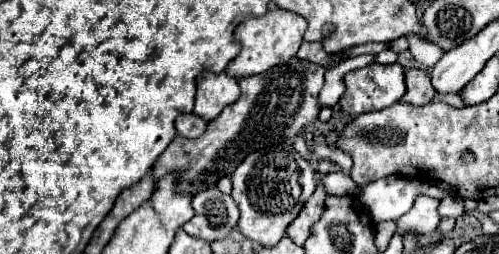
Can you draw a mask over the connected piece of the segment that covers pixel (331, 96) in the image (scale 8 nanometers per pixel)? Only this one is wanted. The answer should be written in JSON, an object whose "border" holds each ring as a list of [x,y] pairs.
{"border":[[[358,55],[358,57],[350,57],[350,59],[344,59],[340,61],[338,65],[330,67],[326,71],[326,83],[322,87],[322,93],[320,93],[320,107],[324,105],[330,105],[334,107],[340,99],[340,95],[344,93],[344,81],[342,77],[352,71],[352,69],[358,69],[358,67],[366,67],[374,61],[374,55]]]}

